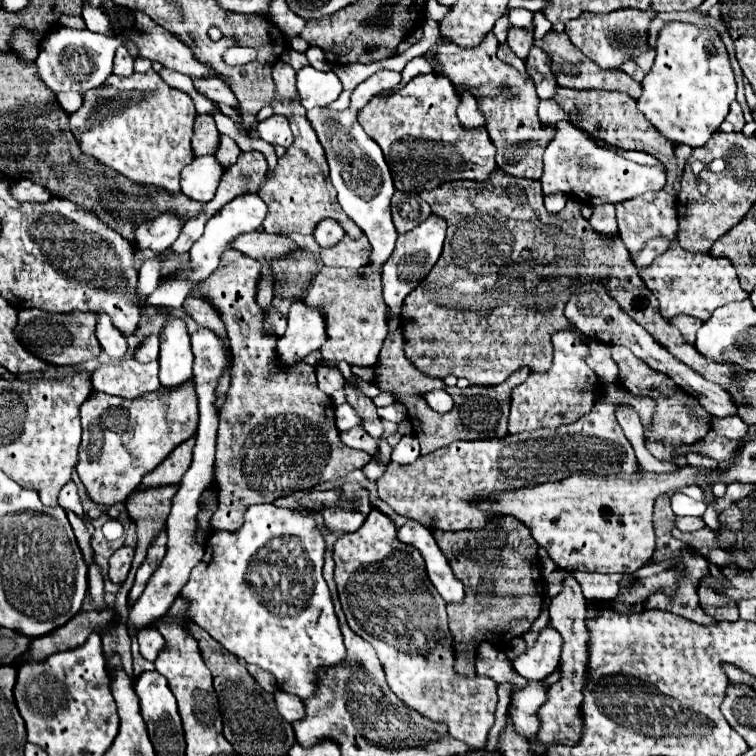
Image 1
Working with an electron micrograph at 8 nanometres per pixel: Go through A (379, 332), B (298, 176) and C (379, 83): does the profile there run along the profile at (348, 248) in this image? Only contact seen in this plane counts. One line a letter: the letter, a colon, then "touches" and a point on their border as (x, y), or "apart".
A: touches (341, 266)
B: touches (353, 237)
C: touches (370, 244)

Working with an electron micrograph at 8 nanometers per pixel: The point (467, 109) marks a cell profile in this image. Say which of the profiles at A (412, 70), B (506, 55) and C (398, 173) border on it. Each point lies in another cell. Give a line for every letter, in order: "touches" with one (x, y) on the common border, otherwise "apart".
A: apart
B: apart
C: touches (459, 119)

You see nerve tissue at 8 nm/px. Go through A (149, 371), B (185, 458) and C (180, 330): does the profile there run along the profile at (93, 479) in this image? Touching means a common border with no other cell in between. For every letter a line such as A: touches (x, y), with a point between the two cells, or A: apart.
A: touches (126, 397)
B: touches (163, 460)
C: touches (175, 388)

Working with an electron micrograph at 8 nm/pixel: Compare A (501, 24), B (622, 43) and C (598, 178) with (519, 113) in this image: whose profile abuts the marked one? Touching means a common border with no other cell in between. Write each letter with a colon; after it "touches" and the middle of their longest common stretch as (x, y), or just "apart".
A: touches (496, 37)
B: apart
C: touches (544, 151)

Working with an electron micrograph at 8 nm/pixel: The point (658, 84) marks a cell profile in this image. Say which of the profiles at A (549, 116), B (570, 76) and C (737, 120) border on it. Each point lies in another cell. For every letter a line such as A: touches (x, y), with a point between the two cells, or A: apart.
A: apart
B: touches (641, 92)
C: touches (727, 114)

